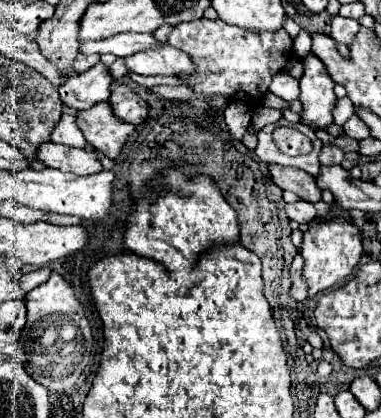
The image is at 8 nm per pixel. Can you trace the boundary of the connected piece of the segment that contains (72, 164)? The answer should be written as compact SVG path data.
M51 141L39 147L37 159L51 169L59 169L65 173L75 173L75 175L93 175L103 169L99 155L95 151L63 147Z

